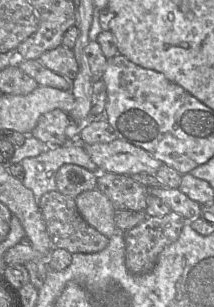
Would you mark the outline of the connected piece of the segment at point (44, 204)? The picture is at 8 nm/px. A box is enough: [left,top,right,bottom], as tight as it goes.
[38,191,109,254]

